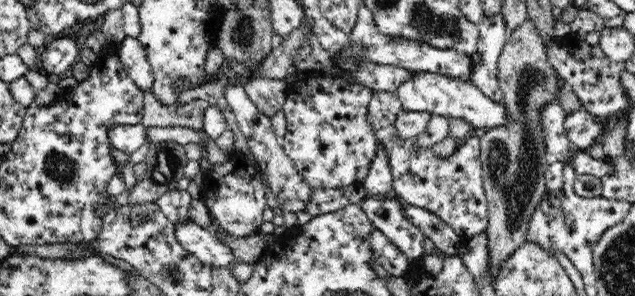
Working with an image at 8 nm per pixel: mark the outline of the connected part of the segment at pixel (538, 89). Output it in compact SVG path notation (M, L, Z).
M530 19L510 34L497 67L500 91L509 119L506 125L496 125L480 132L480 158L489 213L486 246L492 279L495 279L506 259L526 242L530 217L548 190L545 173L550 161L541 126L542 111L546 105L557 100L566 83L550 65L542 38Z

